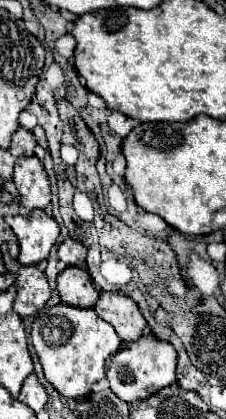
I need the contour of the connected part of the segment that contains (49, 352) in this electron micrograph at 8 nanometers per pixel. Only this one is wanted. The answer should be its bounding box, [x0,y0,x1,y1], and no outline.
[30,303,122,399]

